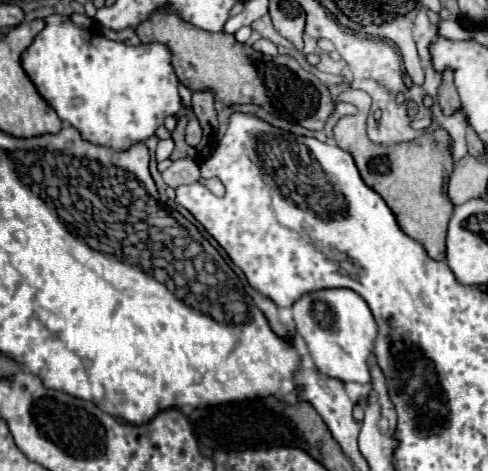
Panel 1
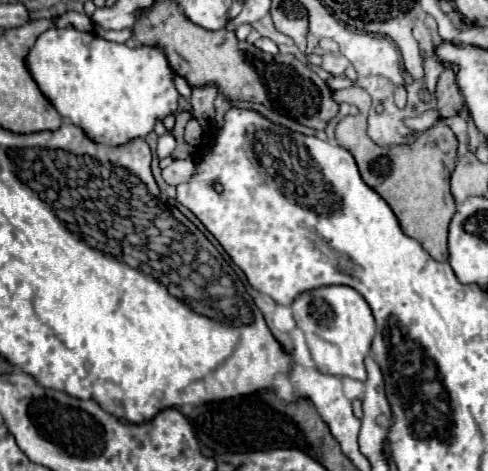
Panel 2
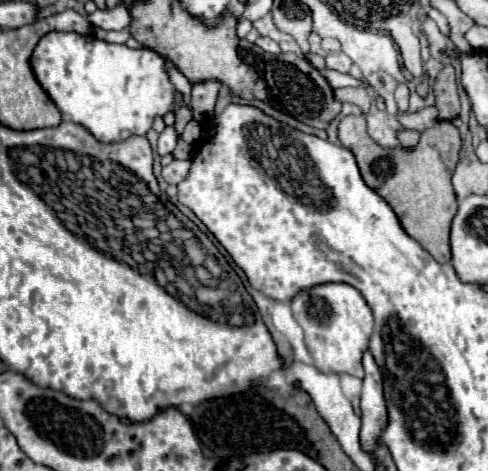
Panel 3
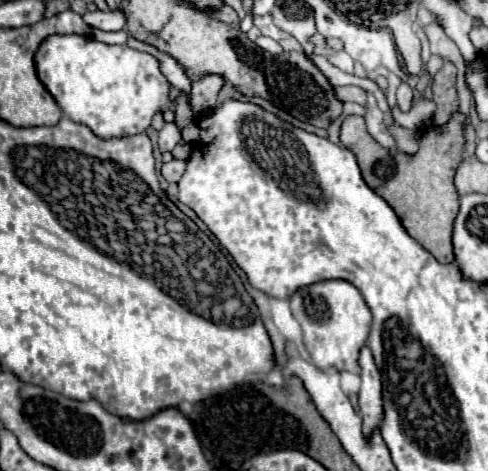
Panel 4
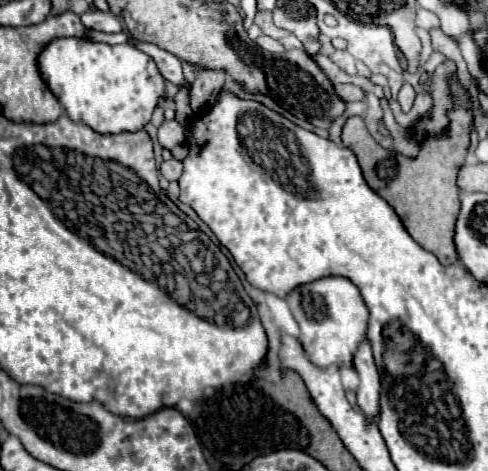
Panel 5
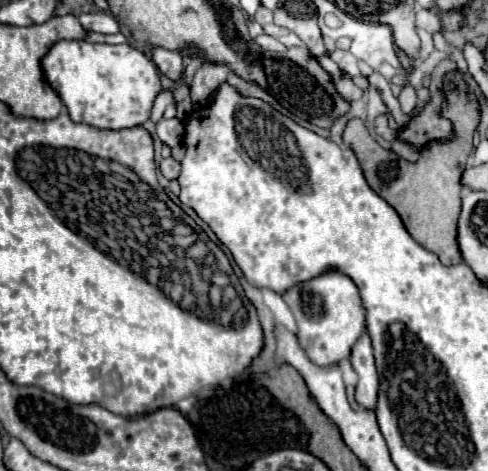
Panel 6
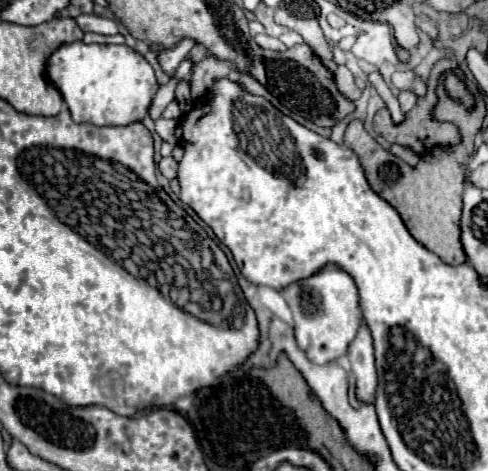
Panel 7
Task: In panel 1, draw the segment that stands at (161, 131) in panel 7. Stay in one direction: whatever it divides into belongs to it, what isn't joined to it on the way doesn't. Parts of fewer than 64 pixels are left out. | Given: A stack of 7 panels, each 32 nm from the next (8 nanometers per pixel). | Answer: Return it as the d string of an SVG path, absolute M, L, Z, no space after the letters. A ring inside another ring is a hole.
M160 140L158 142L158 148L156 148L156 162L166 160L172 154L172 148L174 148L174 142L172 140Z

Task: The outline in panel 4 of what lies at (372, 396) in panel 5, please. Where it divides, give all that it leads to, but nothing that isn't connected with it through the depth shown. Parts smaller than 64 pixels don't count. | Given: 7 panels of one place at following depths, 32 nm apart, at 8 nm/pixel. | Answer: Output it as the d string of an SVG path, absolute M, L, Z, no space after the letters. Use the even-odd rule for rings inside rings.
M362 348L360 352L360 368L362 368L362 388L360 388L360 412L364 420L364 432L368 428L380 428L384 420L384 404L382 404L382 378L374 364L370 348Z

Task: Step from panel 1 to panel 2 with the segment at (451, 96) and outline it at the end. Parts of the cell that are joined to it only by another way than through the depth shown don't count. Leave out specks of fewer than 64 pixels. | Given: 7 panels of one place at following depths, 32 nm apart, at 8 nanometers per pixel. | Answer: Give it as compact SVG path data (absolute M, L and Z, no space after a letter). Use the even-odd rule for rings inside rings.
M444 68L444 72L440 74L438 86L436 86L436 100L438 100L438 108L442 116L454 116L458 114L458 104L462 104L458 86L454 82L454 70L452 68Z

